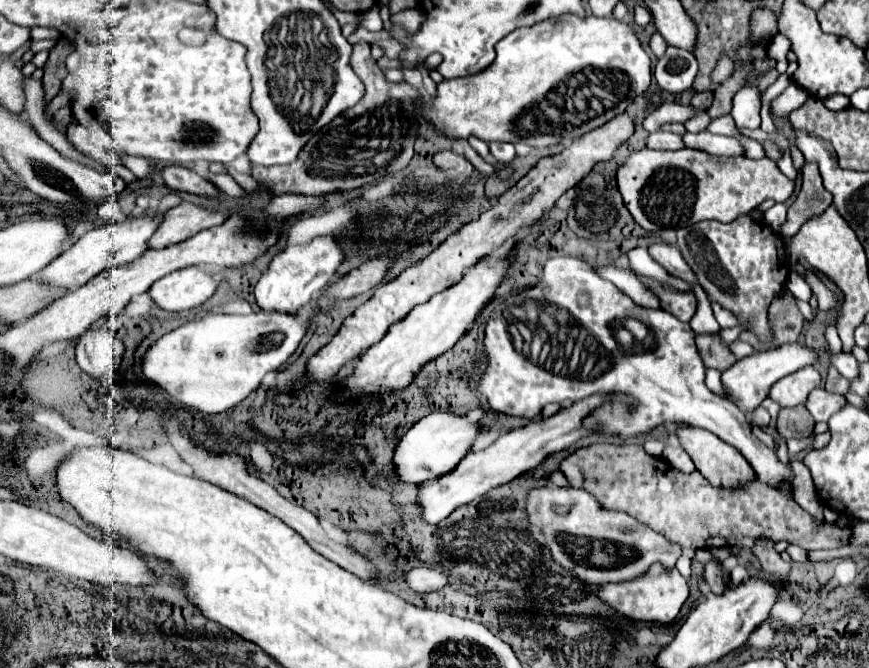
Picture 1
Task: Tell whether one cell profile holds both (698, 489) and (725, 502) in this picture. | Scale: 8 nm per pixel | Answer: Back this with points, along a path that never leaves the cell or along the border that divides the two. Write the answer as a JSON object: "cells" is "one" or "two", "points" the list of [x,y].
{"cells":"one","points":[[705,508]]}

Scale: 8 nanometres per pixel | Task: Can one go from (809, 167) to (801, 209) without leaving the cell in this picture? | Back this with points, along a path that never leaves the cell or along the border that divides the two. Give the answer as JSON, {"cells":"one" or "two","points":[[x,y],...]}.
{"cells":"one","points":[[809,188]]}

